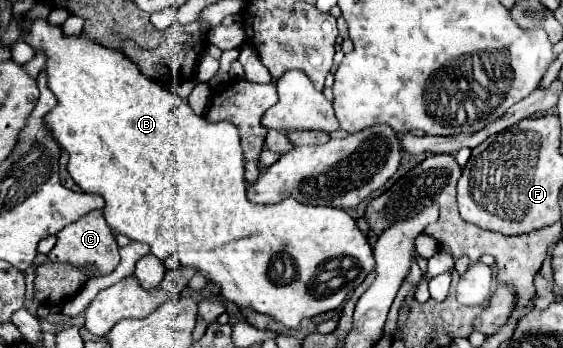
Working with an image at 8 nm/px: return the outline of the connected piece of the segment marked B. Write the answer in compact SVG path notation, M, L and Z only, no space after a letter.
M36 20L32 24L32 30L26 36L26 42L30 46L34 46L36 50L42 48L48 54L48 62L46 62L48 84L50 84L50 90L58 98L58 106L46 116L46 122L52 128L56 142L60 146L64 146L70 154L68 172L84 192L100 194L106 200L106 206L102 212L104 212L104 218L112 230L128 236L130 240L148 244L150 252L160 260L166 260L170 254L176 254L180 258L182 266L194 268L196 272L204 274L214 286L218 286L222 300L226 300L238 308L252 308L260 314L268 314L270 318L284 324L286 328L298 328L304 318L312 320L314 316L336 310L338 306L344 304L344 300L348 296L348 284L360 284L364 280L364 276L370 274L370 270L374 270L372 248L348 212L344 212L340 208L300 204L294 198L286 198L278 204L254 204L248 200L248 182L244 180L244 170L246 170L244 150L240 144L238 128L232 122L226 122L226 120L208 122L204 116L194 114L190 104L186 100L182 100L180 96L172 94L172 90L162 88L162 86L154 84L152 80L148 80L138 70L138 66L134 62L130 62L126 56L122 56L120 52L114 52L104 46L94 46L94 42L88 42L88 38L80 38L80 36L64 38L62 28L50 26L46 20Z

